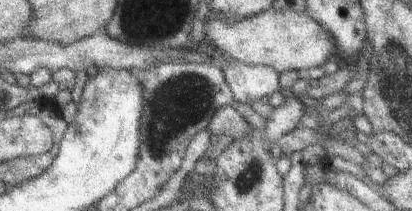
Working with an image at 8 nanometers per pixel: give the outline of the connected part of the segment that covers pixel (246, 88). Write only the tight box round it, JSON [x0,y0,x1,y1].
[199,46,279,105]

